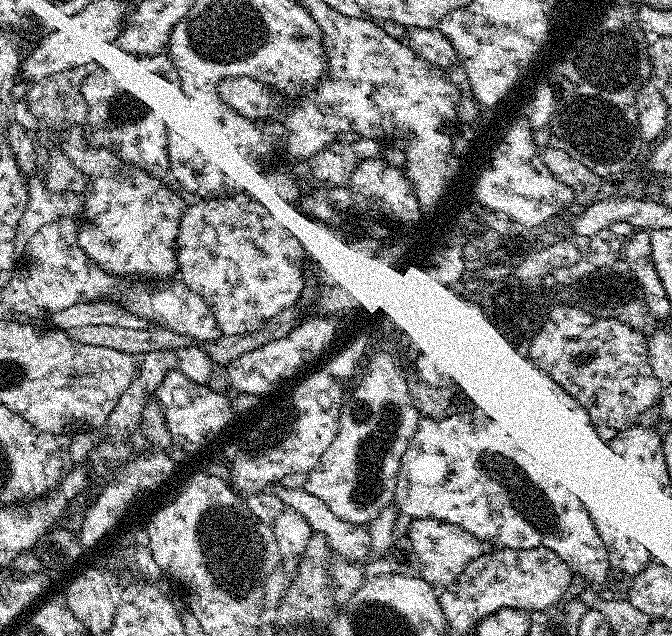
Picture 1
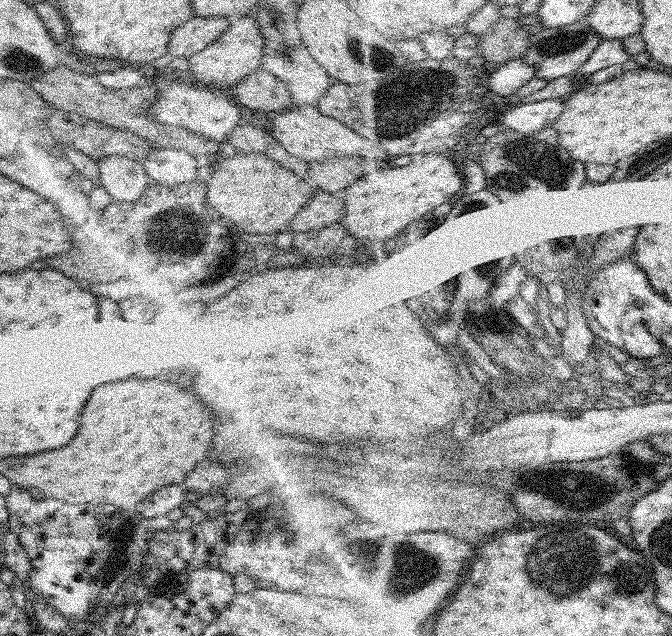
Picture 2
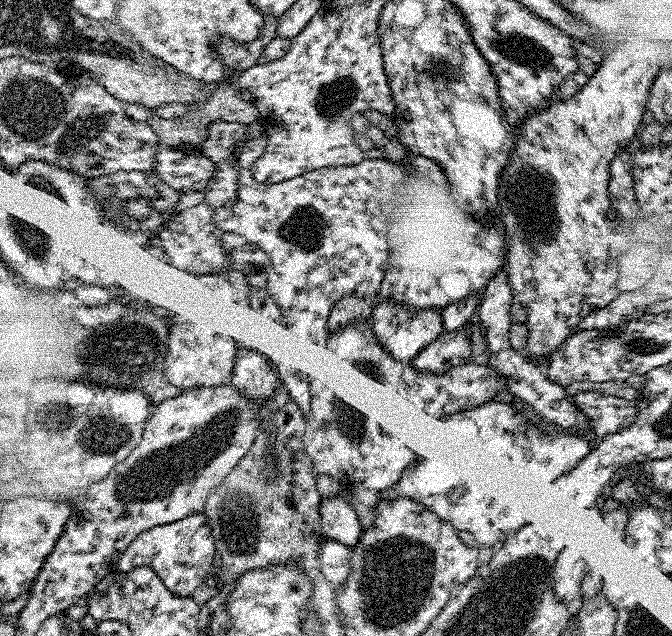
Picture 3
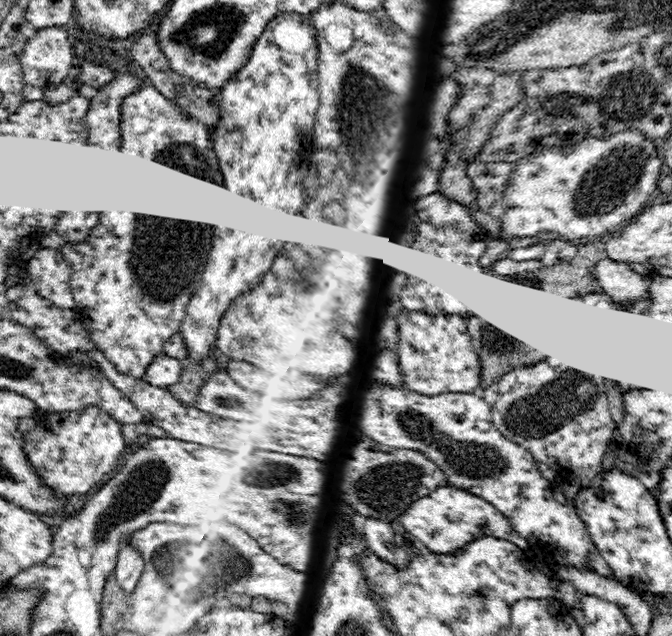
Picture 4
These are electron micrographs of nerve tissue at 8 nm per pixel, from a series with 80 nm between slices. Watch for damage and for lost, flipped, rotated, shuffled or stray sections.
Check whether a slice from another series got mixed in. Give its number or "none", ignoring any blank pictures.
2

